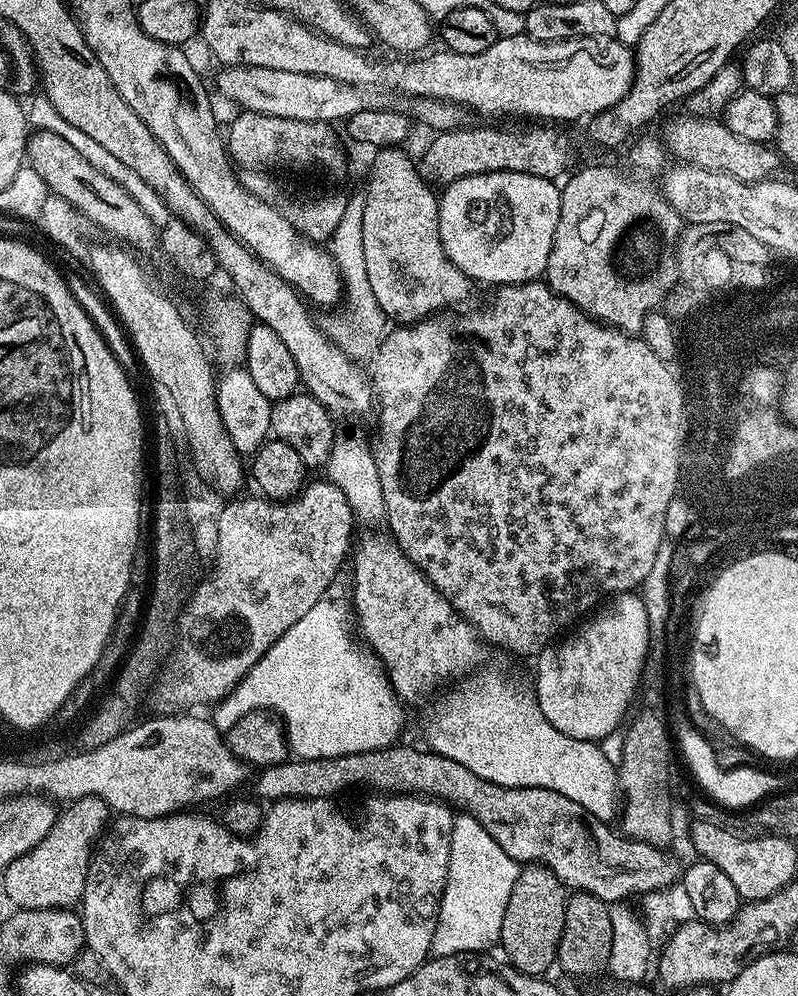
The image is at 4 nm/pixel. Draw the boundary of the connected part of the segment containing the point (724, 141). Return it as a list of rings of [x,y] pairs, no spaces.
[[[691,114],[676,117],[668,123],[664,130],[664,144],[677,156],[676,160],[693,164],[706,170],[714,170],[718,174],[726,174],[736,178],[738,182],[756,184],[760,180],[769,179],[776,168],[778,156],[768,144],[746,142],[716,118],[703,118]]]

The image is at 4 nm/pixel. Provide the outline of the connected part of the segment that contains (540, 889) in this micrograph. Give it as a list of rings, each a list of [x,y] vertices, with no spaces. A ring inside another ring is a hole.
[[[525,864],[520,869],[514,882],[514,890],[510,890],[510,902],[506,902],[506,914],[502,918],[499,947],[504,948],[507,963],[526,975],[543,977],[548,967],[557,963],[556,951],[564,929],[564,902],[566,889],[564,884],[544,864]]]

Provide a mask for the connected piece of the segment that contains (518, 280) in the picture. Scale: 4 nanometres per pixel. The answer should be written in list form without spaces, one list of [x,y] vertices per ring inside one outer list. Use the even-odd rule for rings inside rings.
[[[487,172],[455,180],[438,199],[442,246],[469,280],[491,286],[528,284],[547,273],[560,213],[560,188],[553,181],[521,172]]]

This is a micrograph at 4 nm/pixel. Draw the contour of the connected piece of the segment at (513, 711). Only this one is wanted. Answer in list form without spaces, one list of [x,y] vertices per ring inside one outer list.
[[[488,676],[485,680],[465,679],[457,683],[453,692],[448,693],[444,701],[436,708],[436,720],[425,726],[428,735],[427,747],[442,754],[442,758],[454,758],[462,762],[466,770],[478,774],[491,784],[503,788],[545,788],[554,790],[570,802],[578,802],[594,818],[611,821],[618,812],[618,793],[616,790],[617,765],[608,761],[606,753],[595,740],[575,740],[550,726],[536,704],[535,695],[519,688],[512,680],[503,680],[500,676]]]

